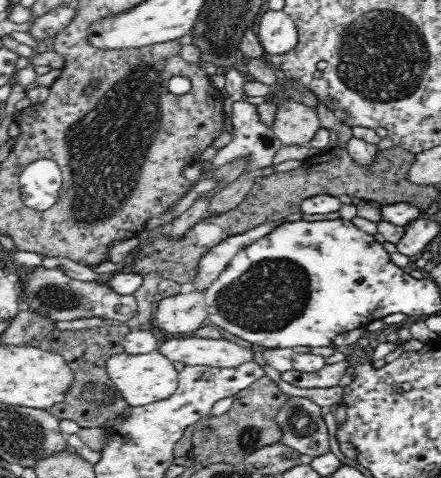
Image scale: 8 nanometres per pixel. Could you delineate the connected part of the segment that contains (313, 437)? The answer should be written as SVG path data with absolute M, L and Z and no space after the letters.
M287 395L273 420L282 431L281 442L304 455L316 457L330 451L324 410L312 398Z

